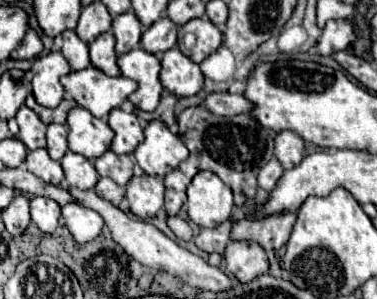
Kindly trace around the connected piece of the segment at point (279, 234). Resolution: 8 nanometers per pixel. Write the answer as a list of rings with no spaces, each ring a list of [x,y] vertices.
[[[259,189],[255,199],[247,201],[243,207],[233,211],[231,219],[235,221],[235,225],[231,231],[231,239],[233,241],[249,239],[249,241],[255,241],[261,247],[265,247],[265,251],[277,251],[287,243],[297,215],[281,213],[281,215],[271,215],[271,217],[263,217],[263,219],[247,219],[245,213],[249,209],[259,209],[259,205],[265,199],[267,199],[267,191]]]

